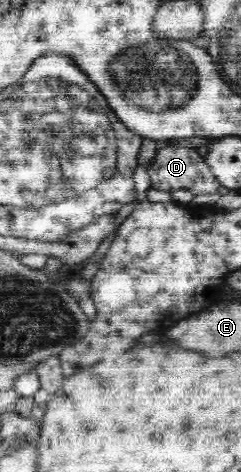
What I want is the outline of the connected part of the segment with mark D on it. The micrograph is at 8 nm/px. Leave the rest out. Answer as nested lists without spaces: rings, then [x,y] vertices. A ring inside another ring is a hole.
[[[165,143],[158,146],[155,157],[146,164],[147,173],[151,180],[151,187],[169,192],[174,189],[187,189],[193,195],[216,193],[221,182],[211,173],[204,157],[193,147]]]

